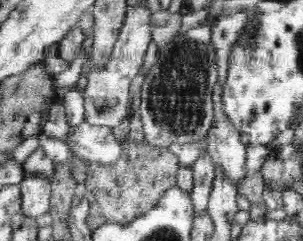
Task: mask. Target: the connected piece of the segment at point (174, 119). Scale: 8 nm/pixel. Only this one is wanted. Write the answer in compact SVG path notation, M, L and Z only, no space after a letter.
M207 18L200 21L196 27L186 29L184 33L175 35L172 41L166 43L157 52L156 63L150 67L144 78L141 90L141 121L145 133L146 143L152 147L170 146L172 143L185 144L202 139L214 123L214 87L218 83L218 56L216 44L212 41L212 27L214 19Z

